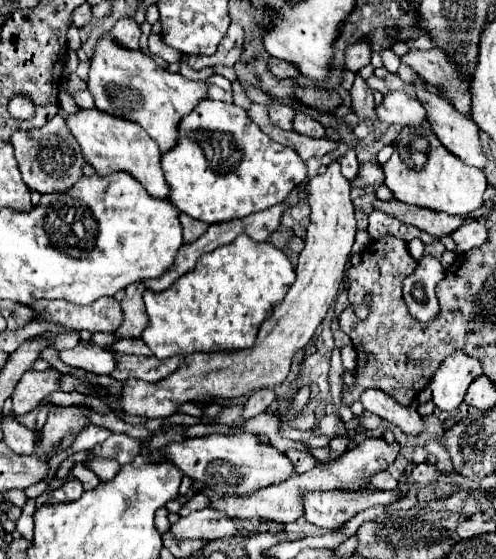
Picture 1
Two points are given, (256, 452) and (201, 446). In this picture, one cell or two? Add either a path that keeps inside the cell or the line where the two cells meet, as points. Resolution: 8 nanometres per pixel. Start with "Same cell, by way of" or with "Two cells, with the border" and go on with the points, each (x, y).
Same cell, by way of (229, 446)

